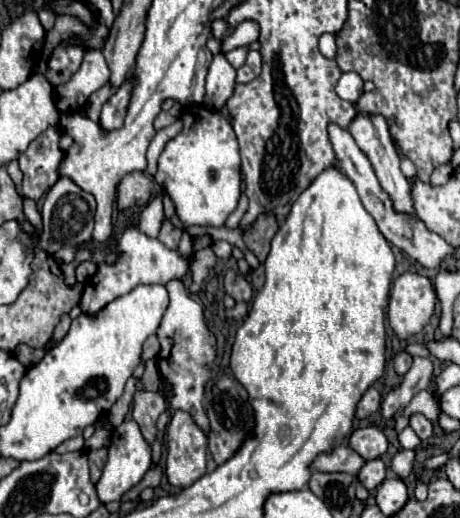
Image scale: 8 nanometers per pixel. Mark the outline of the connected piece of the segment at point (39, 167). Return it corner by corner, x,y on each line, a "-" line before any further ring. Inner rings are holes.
60,128
44,130
36,140
30,142
28,150
20,154
18,164
22,170
22,198
40,200
58,180
58,166
64,152
58,148

